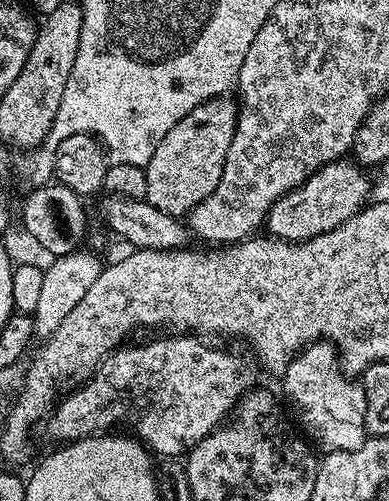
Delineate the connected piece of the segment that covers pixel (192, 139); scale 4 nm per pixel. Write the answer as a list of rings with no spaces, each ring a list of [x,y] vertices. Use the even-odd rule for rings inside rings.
[[[230,98],[206,100],[191,110],[164,135],[145,165],[147,192],[145,199],[157,210],[178,218],[210,196],[219,186],[227,151],[237,129],[236,101]]]

